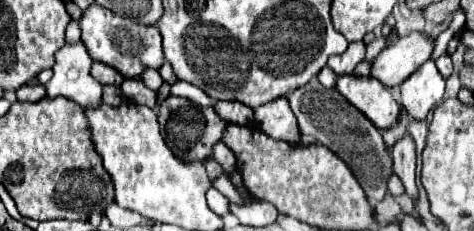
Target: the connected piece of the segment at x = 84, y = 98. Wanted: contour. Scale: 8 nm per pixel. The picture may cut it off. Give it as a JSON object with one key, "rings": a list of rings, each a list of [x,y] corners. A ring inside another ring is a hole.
{"rings":[[[65,42],[55,54],[53,78],[45,84],[45,96],[69,98],[81,108],[101,106],[101,84],[91,78],[91,64],[93,58],[87,54],[83,42]]]}

